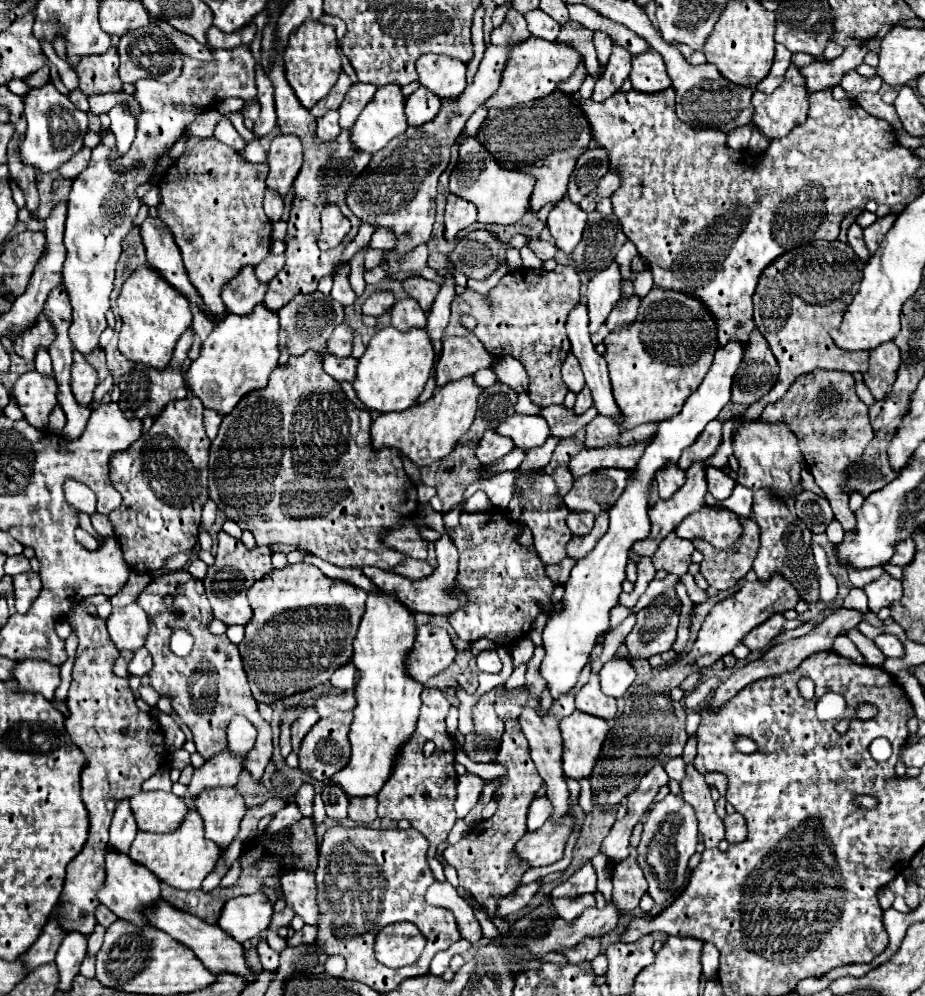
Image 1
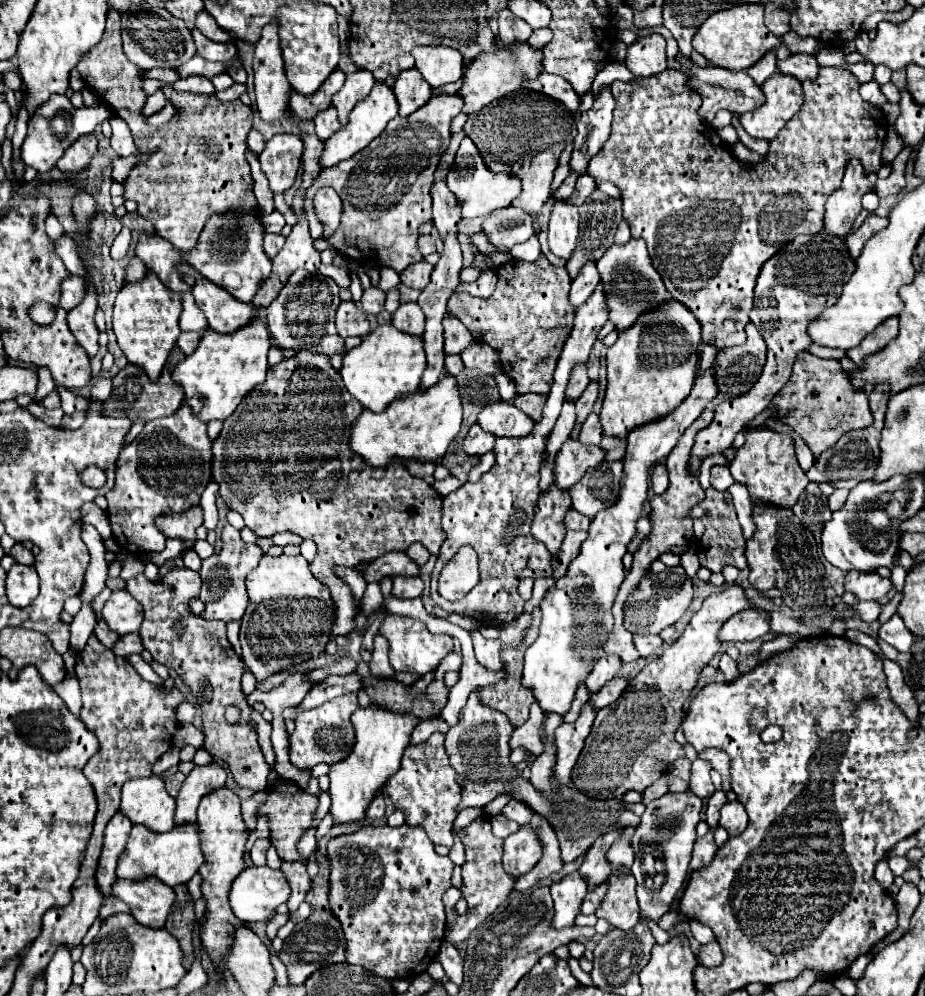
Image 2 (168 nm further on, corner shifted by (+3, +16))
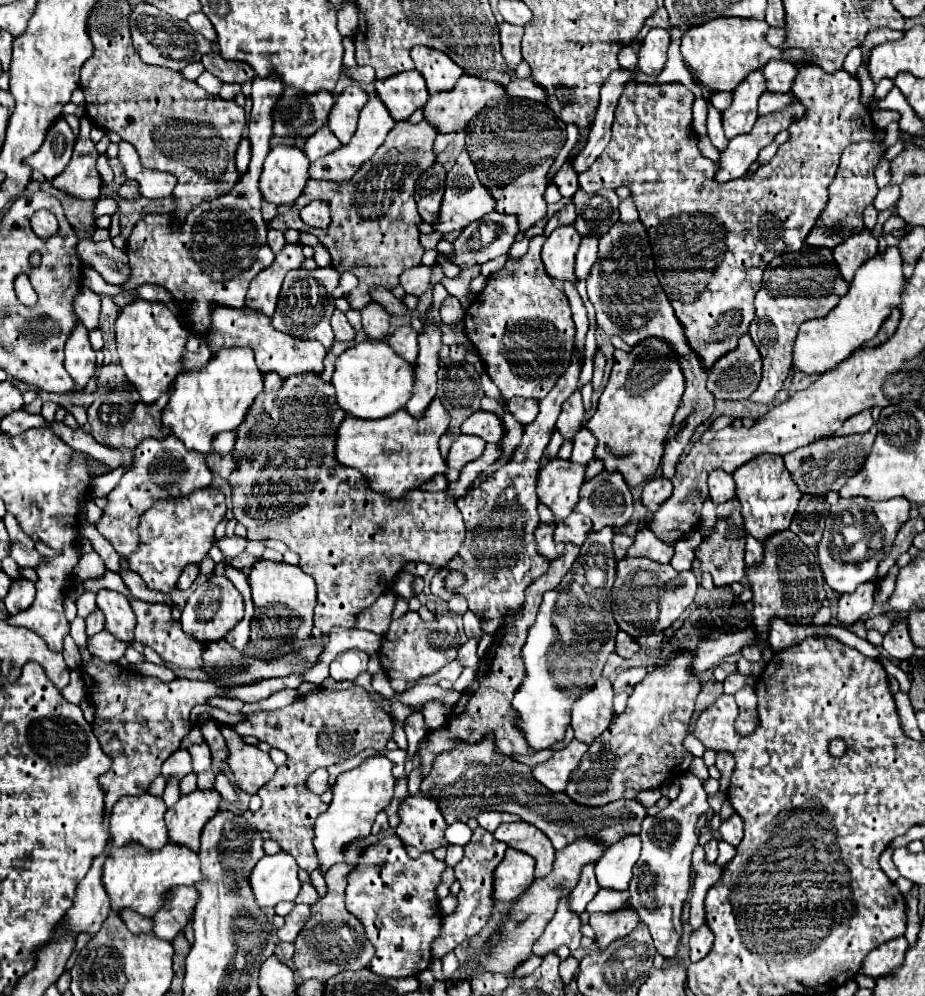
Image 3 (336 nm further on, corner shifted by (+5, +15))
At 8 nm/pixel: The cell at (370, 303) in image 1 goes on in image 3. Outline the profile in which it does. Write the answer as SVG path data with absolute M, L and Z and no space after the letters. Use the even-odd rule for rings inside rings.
M375 301L371 305L365 305L361 309L361 317L363 317L363 329L371 339L383 339L387 335L389 313L383 305Z

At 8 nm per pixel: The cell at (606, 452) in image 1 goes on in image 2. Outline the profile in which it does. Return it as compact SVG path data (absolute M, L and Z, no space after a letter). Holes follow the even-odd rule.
M567 440L557 452L557 466L553 468L555 486L561 490L571 490L589 468L595 468L605 458L605 452L599 446L581 446L577 440Z

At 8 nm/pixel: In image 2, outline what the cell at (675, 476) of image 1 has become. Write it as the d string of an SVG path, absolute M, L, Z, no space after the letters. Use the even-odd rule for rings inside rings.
M657 464L653 468L653 474L651 474L651 488L655 494L663 494L669 486L669 476L667 476L667 468L663 464Z

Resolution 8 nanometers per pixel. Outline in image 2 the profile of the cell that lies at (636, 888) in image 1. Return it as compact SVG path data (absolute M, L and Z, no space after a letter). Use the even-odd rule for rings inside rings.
M609 876L609 892L597 908L595 916L607 920L613 928L631 930L639 922L637 912L637 894L635 894L635 878L633 876Z

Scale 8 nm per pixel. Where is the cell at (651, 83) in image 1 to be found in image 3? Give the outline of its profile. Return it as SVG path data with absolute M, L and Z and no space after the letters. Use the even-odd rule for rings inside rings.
M651 29L639 45L637 67L647 75L659 75L667 61L667 47L669 47L669 31Z

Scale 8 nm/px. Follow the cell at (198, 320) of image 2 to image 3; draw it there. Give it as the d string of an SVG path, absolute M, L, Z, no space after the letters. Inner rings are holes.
M79 239L77 253L85 265L91 265L107 283L111 285L125 285L131 273L131 265L127 261L125 249L117 249L111 239L93 241Z

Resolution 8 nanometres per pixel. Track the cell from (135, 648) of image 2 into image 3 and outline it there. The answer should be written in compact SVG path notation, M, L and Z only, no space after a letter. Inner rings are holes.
M101 631L93 637L87 639L87 649L91 655L99 657L101 661L111 661L111 663L117 663L125 651L127 651L129 643L127 641L119 641L117 637L113 637L111 633L107 631Z

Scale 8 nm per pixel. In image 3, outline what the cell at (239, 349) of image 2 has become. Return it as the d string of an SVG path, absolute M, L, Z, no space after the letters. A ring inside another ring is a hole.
M223 347L205 367L179 373L171 399L163 409L161 421L177 435L187 449L199 453L211 453L211 439L219 431L233 431L243 421L251 401L263 391L263 373L255 365L255 353L251 347Z

